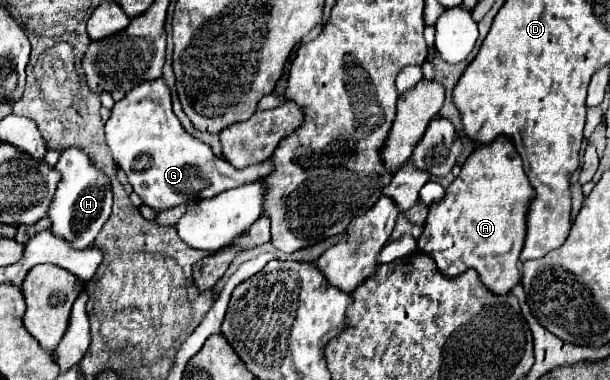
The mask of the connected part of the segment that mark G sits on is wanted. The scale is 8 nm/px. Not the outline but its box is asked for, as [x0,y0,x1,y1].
[105,78,273,212]

